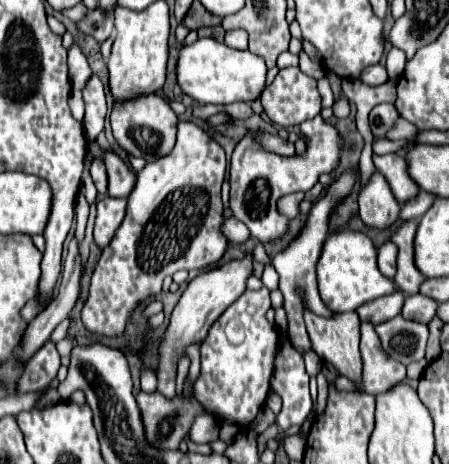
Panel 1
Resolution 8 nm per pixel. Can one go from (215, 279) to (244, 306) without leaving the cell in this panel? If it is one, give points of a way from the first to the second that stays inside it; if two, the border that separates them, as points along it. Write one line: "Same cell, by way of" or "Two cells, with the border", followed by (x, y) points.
Two cells, with the border (199, 343), (202, 343), (202, 340), (208, 335), (210, 326), (226, 311), (226, 308), (236, 302), (247, 289)

